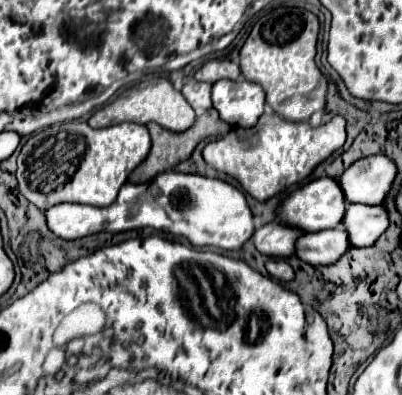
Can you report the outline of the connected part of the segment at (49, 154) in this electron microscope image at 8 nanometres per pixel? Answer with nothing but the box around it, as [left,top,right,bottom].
[17,122,151,210]

